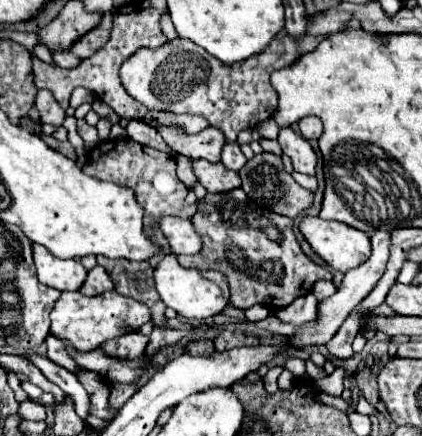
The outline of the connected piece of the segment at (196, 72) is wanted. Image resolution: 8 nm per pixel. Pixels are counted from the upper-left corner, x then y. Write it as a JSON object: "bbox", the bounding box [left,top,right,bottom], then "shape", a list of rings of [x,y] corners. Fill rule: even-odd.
{"bbox":[121,35,327,143],"shape":[[[289,35],[273,39],[265,53],[251,57],[251,61],[223,65],[211,57],[203,47],[187,41],[173,39],[159,49],[139,49],[121,67],[121,81],[131,97],[141,101],[149,109],[201,115],[211,121],[213,127],[225,133],[227,143],[237,139],[237,133],[255,127],[257,123],[273,117],[277,109],[277,95],[269,83],[269,75],[277,69],[291,65],[300,55],[316,49],[327,35],[307,35],[301,43]]]}

